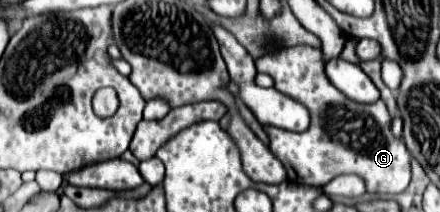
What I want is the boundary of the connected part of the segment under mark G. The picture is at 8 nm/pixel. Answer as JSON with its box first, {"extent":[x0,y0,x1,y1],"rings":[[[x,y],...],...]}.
{"extent":[255,45,411,195],"rings":[[[309,45],[287,47],[255,61],[259,73],[267,73],[275,81],[275,89],[291,99],[303,103],[311,113],[311,125],[305,133],[283,131],[277,127],[265,127],[269,135],[269,149],[285,165],[289,179],[293,171],[297,179],[311,187],[325,187],[333,177],[353,173],[365,179],[369,193],[397,195],[405,191],[411,181],[411,155],[405,149],[403,137],[391,133],[391,115],[385,103],[379,99],[373,105],[361,105],[349,101],[327,79],[321,59],[321,51]]]}

